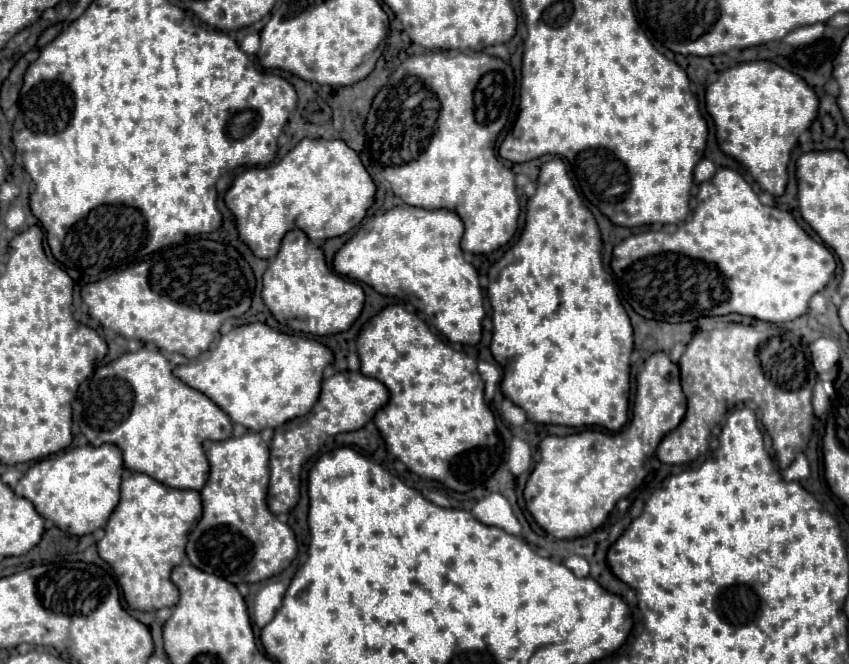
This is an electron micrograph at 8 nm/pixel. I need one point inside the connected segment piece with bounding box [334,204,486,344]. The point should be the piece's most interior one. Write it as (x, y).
(414, 254)

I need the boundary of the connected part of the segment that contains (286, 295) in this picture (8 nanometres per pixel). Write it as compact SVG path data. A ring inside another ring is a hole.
M294 228L284 236L280 252L276 254L276 258L270 262L270 266L264 272L262 300L270 308L274 318L280 324L290 326L294 332L308 332L308 334L316 334L316 336L326 336L326 334L344 332L356 322L356 318L360 316L362 306L364 306L364 290L360 284L350 282L350 280L342 278L340 274L332 272L326 264L324 250L320 246L314 246L308 240L306 232L302 232L300 228Z

